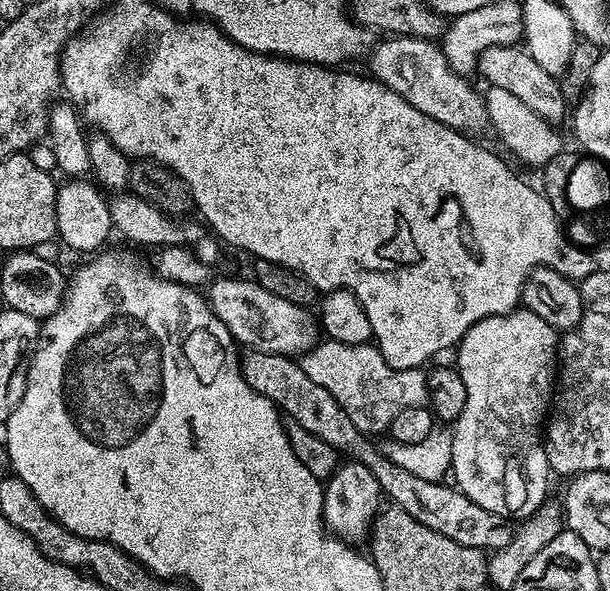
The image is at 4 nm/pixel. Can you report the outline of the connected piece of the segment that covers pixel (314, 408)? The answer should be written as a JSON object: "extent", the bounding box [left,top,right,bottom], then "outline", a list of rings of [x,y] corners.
{"extent":[239,350,514,553],"outline":[[[246,350],[239,362],[241,375],[249,388],[267,397],[292,422],[322,438],[342,456],[365,465],[375,475],[375,480],[387,496],[388,502],[411,513],[411,517],[415,517],[419,525],[427,525],[427,529],[435,529],[435,533],[443,533],[443,537],[451,537],[451,541],[459,545],[474,547],[486,553],[503,549],[513,540],[514,524],[509,524],[505,520],[508,518],[502,512],[483,509],[483,505],[475,505],[471,497],[467,497],[456,487],[448,487],[443,482],[423,480],[389,462],[382,448],[354,425],[331,393],[303,372],[298,360],[281,354]]]}

